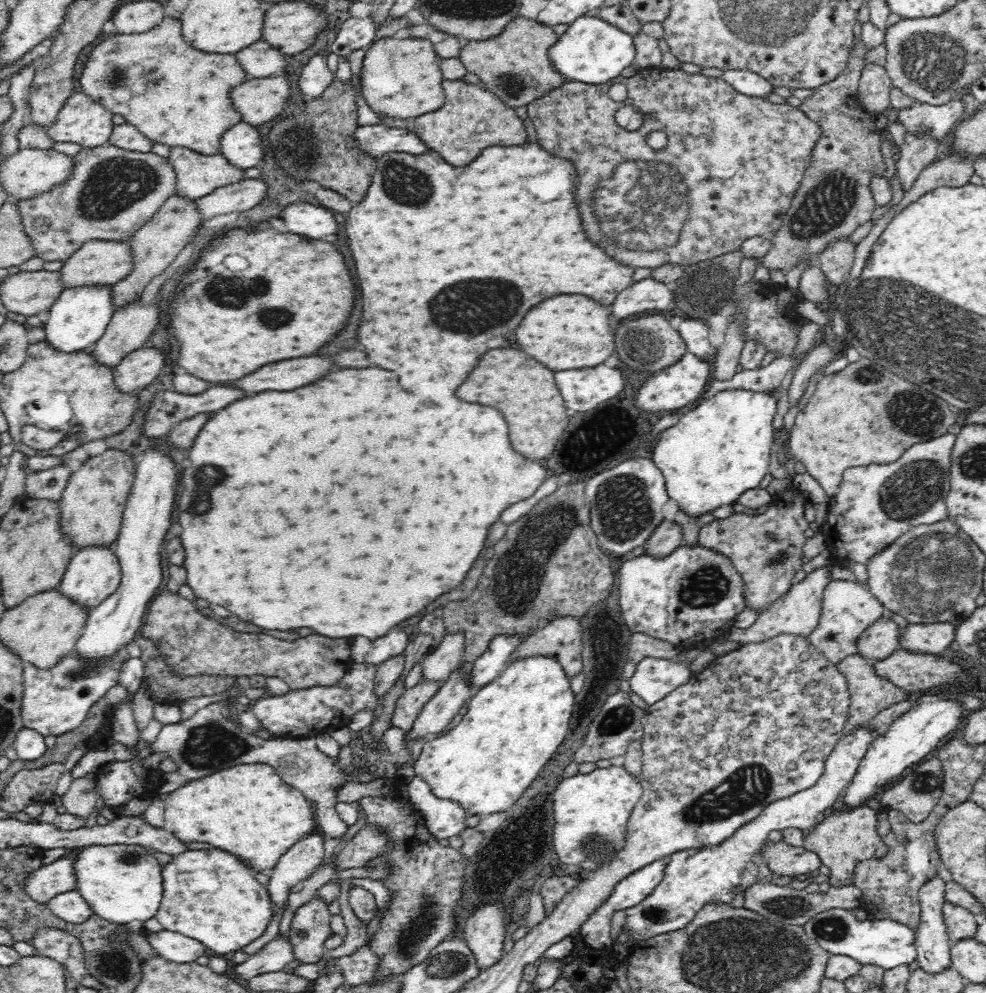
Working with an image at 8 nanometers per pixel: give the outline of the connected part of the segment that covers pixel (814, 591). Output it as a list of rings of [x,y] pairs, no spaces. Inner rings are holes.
[[[831,564],[808,573],[803,582],[794,584],[788,594],[775,600],[770,608],[762,610],[749,628],[732,627],[725,638],[729,642],[734,641],[742,646],[748,643],[761,643],[781,634],[807,637],[819,623],[822,598],[826,586],[831,582],[830,573],[828,573],[830,566]]]

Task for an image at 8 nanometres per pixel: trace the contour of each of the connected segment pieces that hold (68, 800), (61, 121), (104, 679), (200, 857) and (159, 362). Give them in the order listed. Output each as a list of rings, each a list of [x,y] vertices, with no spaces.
[[[85,777],[72,780],[62,799],[66,813],[69,812],[86,819],[96,808],[96,802],[98,802],[98,796],[94,791],[92,783]]]
[[[80,91],[70,95],[64,108],[60,110],[57,121],[47,127],[48,134],[56,142],[76,142],[84,147],[94,148],[109,142],[110,135],[116,126],[112,122],[114,113],[95,102],[86,93]]]
[[[75,653],[68,654],[68,656],[64,656],[64,658],[60,658],[52,668],[38,668],[32,664],[24,664],[23,666],[23,696],[22,696],[22,708],[21,708],[21,715],[22,715],[22,722],[23,727],[30,728],[31,730],[36,730],[36,732],[42,734],[42,736],[60,736],[70,730],[74,730],[77,727],[82,725],[82,721],[86,718],[89,710],[92,708],[93,704],[104,698],[105,694],[112,688],[113,686],[120,685],[124,687],[128,692],[136,694],[139,688],[142,686],[143,678],[145,676],[144,672],[144,661],[142,661],[141,657],[132,658],[129,657],[128,659],[121,661],[114,658],[114,656],[108,656],[108,658],[102,658],[102,660],[85,660],[85,658],[81,658],[77,656]]]
[[[188,850],[162,866],[163,898],[155,918],[164,930],[200,942],[222,956],[260,938],[272,918],[272,903],[264,888],[236,856],[212,850]]]
[[[158,347],[134,350],[113,367],[115,385],[122,392],[139,392],[158,378],[166,364],[167,352]]]

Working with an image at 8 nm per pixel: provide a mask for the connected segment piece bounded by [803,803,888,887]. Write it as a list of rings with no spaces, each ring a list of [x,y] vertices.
[[[869,803],[852,809],[839,807],[806,832],[803,846],[818,854],[823,864],[830,868],[829,883],[834,887],[852,885],[858,862],[868,858],[882,858],[888,852],[883,837],[877,831],[877,808]]]

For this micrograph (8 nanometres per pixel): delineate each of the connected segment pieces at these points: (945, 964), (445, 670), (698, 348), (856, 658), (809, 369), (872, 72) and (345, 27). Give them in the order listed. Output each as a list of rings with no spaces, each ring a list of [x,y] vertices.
[[[936,874],[934,878],[930,878],[926,884],[923,884],[919,890],[922,912],[920,926],[915,930],[916,949],[918,950],[917,961],[921,970],[933,976],[934,974],[942,974],[942,972],[952,968],[952,956],[950,953],[952,942],[949,940],[948,928],[942,916],[943,904],[947,901],[945,899],[945,888],[944,879]]]
[[[462,633],[444,635],[442,642],[423,658],[421,680],[445,683],[460,668],[464,649]]]
[[[686,319],[678,326],[678,332],[684,339],[687,350],[705,360],[710,360],[717,352],[712,347],[709,327],[702,319]]]
[[[853,652],[850,656],[840,661],[836,668],[846,679],[848,685],[848,695],[850,695],[850,706],[848,706],[847,722],[853,727],[858,728],[864,726],[872,718],[874,718],[882,710],[890,708],[892,704],[902,702],[906,698],[907,691],[900,687],[893,685],[890,681],[882,679],[880,675],[876,675],[872,661]]]
[[[823,339],[820,340],[820,344],[816,343],[815,348],[806,354],[796,372],[794,372],[794,377],[788,390],[790,406],[797,406],[798,401],[806,392],[806,387],[810,382],[810,378],[812,378],[812,374],[818,368],[828,364],[834,357],[833,352],[830,351],[830,346]]]
[[[868,64],[862,69],[857,88],[857,100],[868,113],[881,113],[890,109],[892,81],[885,67]]]
[[[352,16],[342,23],[342,28],[340,28],[338,37],[334,40],[331,48],[331,53],[348,61],[352,51],[367,49],[374,43],[376,33],[371,16],[364,19]]]

